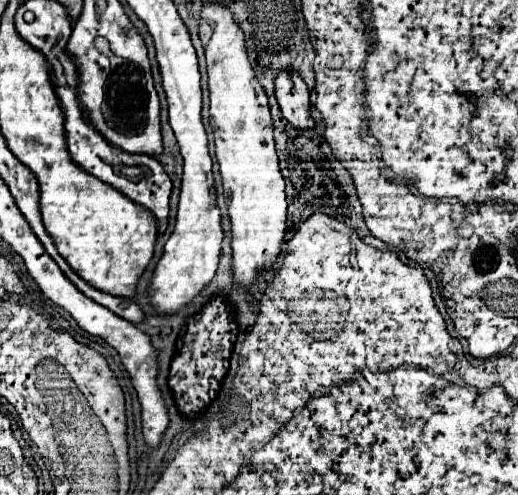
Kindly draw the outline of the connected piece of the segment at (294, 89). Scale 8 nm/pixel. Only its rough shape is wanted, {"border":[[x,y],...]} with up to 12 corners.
{"border":[[282,72],[276,98],[298,130],[316,126],[310,92],[300,76]]}

